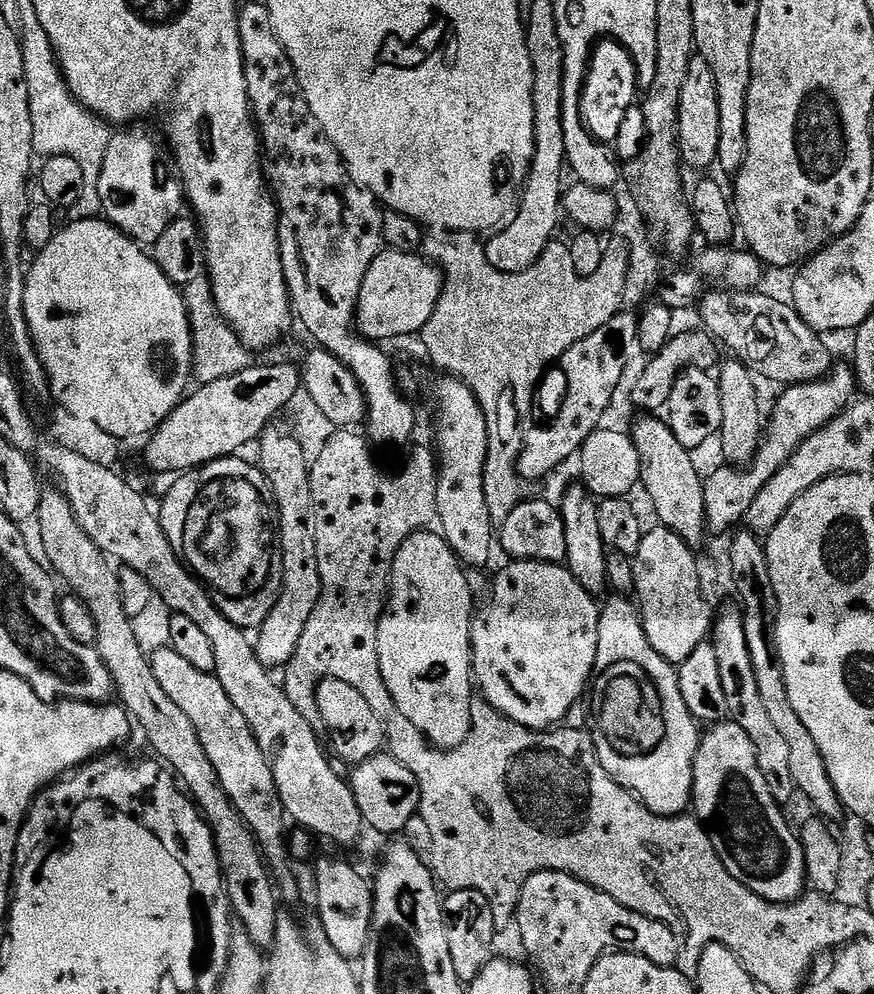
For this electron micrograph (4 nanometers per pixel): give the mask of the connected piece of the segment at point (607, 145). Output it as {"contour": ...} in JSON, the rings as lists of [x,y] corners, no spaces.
{"contour":[[[599,33],[588,40],[586,63],[584,63],[584,80],[580,80],[580,88],[576,88],[576,121],[580,132],[584,132],[586,142],[594,146],[612,164],[621,158],[616,149],[616,139],[628,120],[628,111],[632,107],[643,105],[646,88],[646,74],[630,58],[631,47],[618,34]]]}

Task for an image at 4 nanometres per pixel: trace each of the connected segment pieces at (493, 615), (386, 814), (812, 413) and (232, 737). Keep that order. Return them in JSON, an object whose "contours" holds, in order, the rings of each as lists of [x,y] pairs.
{"contours":[[[[512,560],[491,581],[488,605],[472,621],[472,674],[478,692],[494,710],[527,728],[551,730],[568,716],[593,677],[601,605],[559,564]]],[[[377,754],[361,764],[355,765],[353,776],[350,776],[350,787],[358,802],[358,810],[362,814],[365,825],[376,832],[400,832],[413,819],[417,819],[420,810],[420,787],[393,756]]],[[[844,362],[837,363],[831,372],[820,380],[785,387],[770,409],[770,432],[772,428],[772,436],[765,435],[763,437],[760,448],[756,451],[756,456],[747,464],[746,470],[741,470],[736,466],[723,466],[724,468],[716,468],[709,476],[707,473],[703,477],[704,522],[707,531],[709,533],[728,531],[728,533],[731,533],[737,527],[735,524],[739,525],[743,521],[744,515],[750,510],[751,504],[754,503],[754,498],[758,498],[762,486],[766,486],[766,482],[770,482],[770,478],[774,478],[774,474],[778,474],[778,470],[782,470],[782,466],[786,466],[786,462],[796,453],[798,446],[802,446],[802,442],[806,442],[806,438],[810,438],[819,428],[825,428],[835,416],[839,416],[845,408],[849,407],[857,392],[856,375],[853,369]]],[[[163,647],[150,656],[154,678],[158,678],[162,690],[170,694],[171,700],[186,713],[186,718],[194,722],[202,750],[206,750],[206,758],[210,758],[214,770],[218,770],[222,790],[226,790],[230,802],[236,807],[236,813],[251,828],[265,861],[278,881],[279,899],[283,903],[284,900],[288,904],[294,903],[300,896],[300,884],[288,869],[290,848],[286,843],[286,832],[284,836],[286,813],[280,801],[278,786],[274,782],[272,766],[258,746],[250,730],[250,722],[246,722],[246,718],[242,718],[242,710],[230,702],[230,694],[222,690],[222,682],[218,682],[216,675],[190,666],[190,662],[186,662],[186,658],[182,658],[182,654],[178,654],[172,647]]]]}

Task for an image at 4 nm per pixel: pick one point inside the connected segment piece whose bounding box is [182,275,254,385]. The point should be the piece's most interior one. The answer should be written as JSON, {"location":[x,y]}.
{"location":[217,352]}

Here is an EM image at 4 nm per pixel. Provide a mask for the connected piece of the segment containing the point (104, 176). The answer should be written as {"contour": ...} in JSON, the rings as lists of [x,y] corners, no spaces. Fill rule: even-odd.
{"contour":[[[128,126],[113,135],[110,146],[106,146],[106,158],[102,162],[102,174],[98,178],[98,198],[103,219],[113,224],[122,234],[135,240],[141,246],[151,246],[162,238],[170,222],[181,219],[183,208],[186,208],[186,197],[179,179],[164,180],[160,173],[160,148],[156,140],[144,128]]]}

